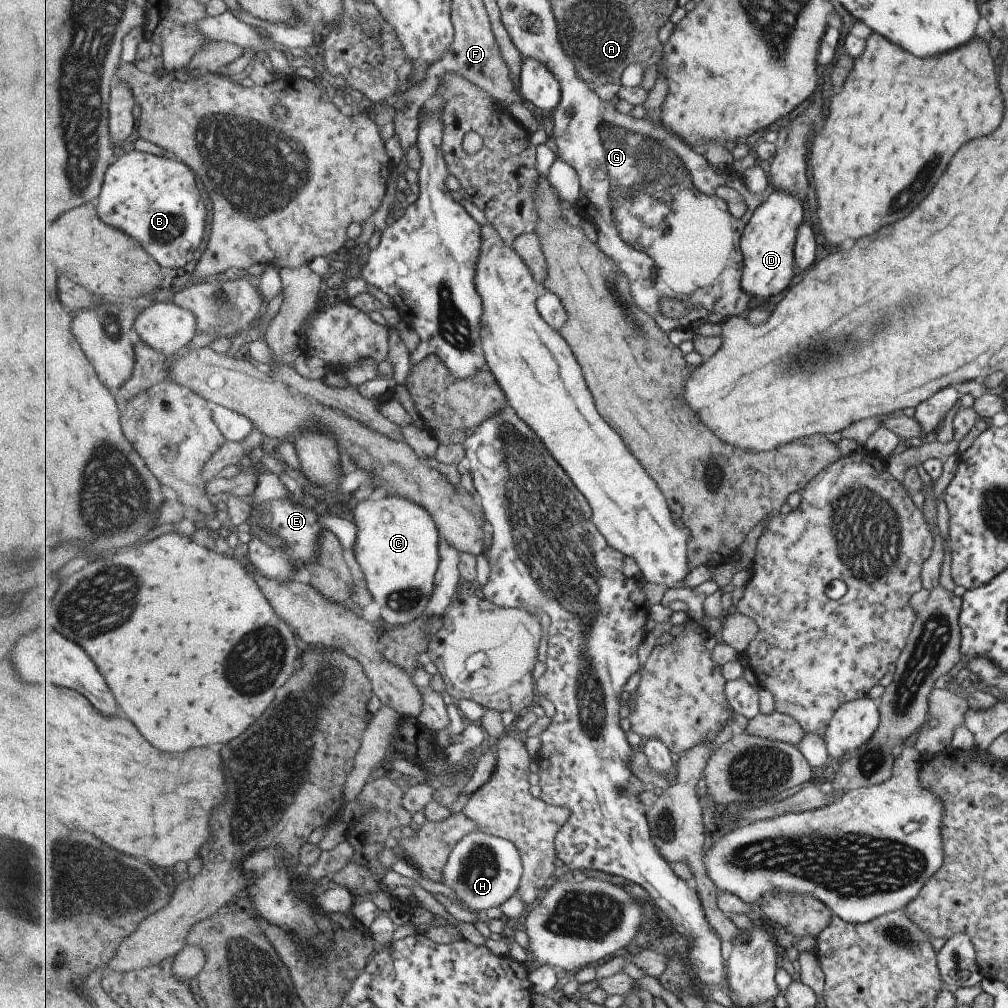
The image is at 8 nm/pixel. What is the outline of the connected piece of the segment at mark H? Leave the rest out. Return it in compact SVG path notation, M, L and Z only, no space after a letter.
M479 830L465 836L453 848L449 862L443 870L443 884L455 894L457 902L469 911L480 914L489 908L503 906L511 896L515 896L522 884L523 871L521 854L511 840Z

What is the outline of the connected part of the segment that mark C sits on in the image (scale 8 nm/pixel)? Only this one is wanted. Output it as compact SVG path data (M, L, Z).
M381 498L373 502L361 502L354 508L354 523L359 528L359 536L355 542L355 556L363 570L369 585L369 592L380 608L380 616L386 627L408 625L424 616L425 608L431 602L431 594L435 588L436 574L441 564L439 544L442 537L435 518L419 504L401 498Z

